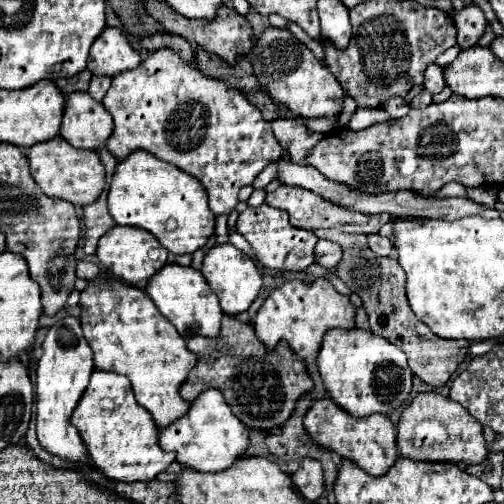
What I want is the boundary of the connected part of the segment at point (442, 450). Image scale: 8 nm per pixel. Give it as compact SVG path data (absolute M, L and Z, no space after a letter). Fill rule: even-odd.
M437 392L417 394L403 410L397 424L397 448L405 458L429 462L479 464L487 456L483 426L473 416L469 416L469 412L461 408L461 404Z

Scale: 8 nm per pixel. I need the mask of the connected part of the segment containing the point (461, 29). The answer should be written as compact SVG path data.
M469 4L461 10L451 10L453 12L453 22L457 26L457 44L461 48L471 48L483 34L487 20L485 14L479 6Z

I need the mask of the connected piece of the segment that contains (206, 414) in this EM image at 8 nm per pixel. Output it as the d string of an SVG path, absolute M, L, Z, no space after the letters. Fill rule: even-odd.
M217 388L203 390L191 404L185 416L173 424L159 428L159 446L173 450L181 466L191 466L199 472L219 472L233 464L235 458L243 456L249 444L247 428L229 410L223 394Z

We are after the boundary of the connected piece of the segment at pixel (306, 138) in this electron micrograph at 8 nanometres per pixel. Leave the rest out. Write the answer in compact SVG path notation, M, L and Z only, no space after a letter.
M277 118L271 123L273 134L279 140L279 144L289 150L291 160L303 164L313 150L313 146L323 138L317 132L309 132L303 124L295 124L289 118Z

